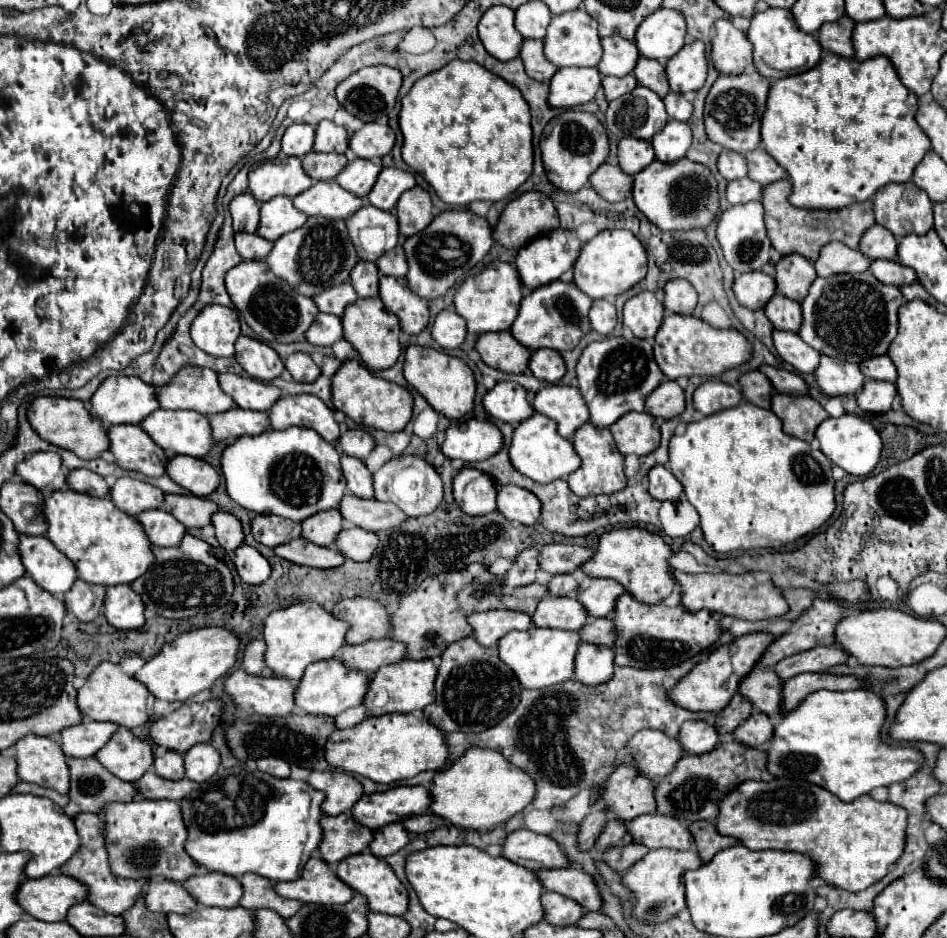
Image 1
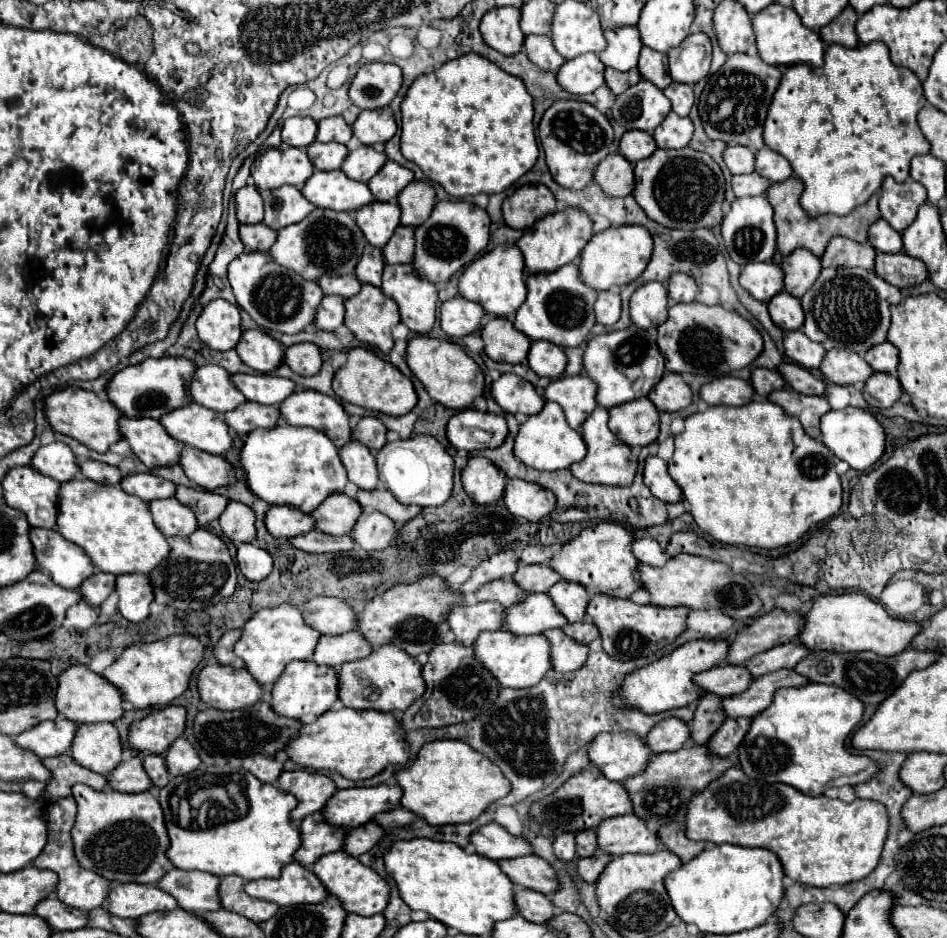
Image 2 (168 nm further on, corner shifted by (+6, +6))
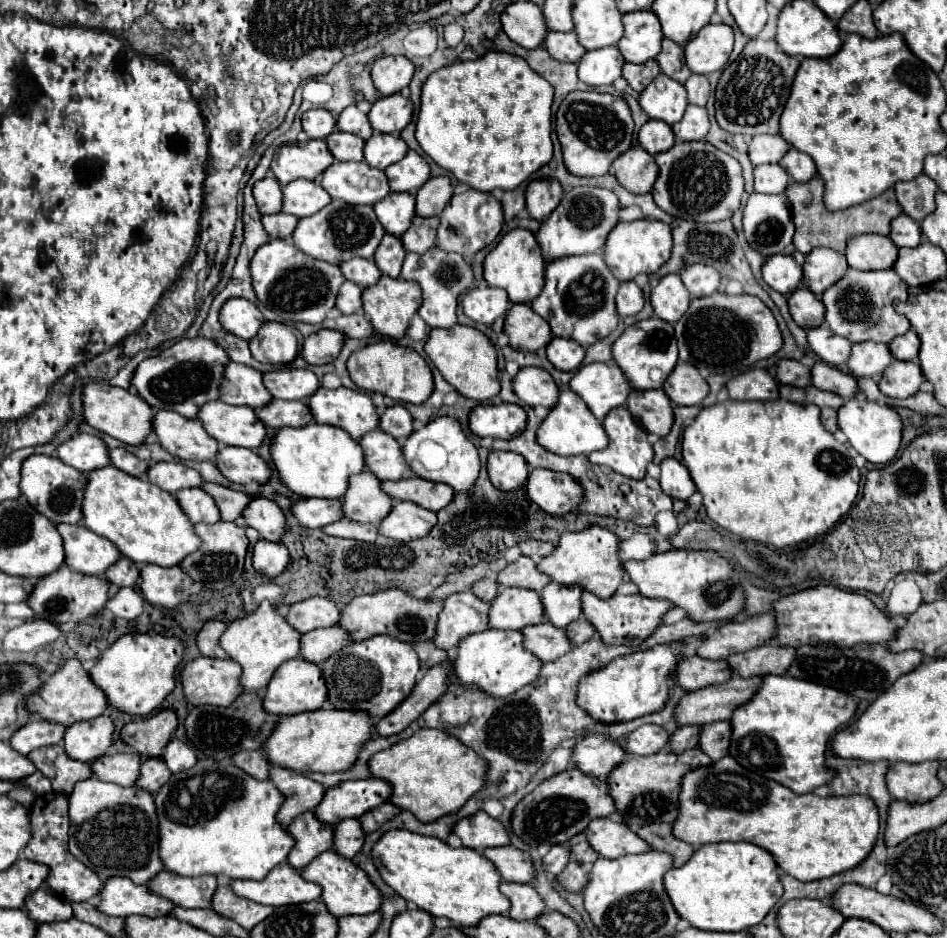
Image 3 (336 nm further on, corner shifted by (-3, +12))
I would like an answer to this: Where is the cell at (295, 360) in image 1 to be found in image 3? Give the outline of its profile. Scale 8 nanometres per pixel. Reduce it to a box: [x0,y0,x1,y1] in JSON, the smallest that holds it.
[302,330,344,364]

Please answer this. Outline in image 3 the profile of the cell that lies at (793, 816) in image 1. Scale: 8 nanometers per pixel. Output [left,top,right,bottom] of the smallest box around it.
[672,756,880,882]

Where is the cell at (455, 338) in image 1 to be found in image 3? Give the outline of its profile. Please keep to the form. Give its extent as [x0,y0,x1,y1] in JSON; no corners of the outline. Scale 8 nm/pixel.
[462,288,508,324]

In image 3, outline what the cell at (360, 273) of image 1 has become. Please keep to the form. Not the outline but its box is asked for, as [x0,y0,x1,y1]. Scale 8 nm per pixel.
[374,234,406,278]

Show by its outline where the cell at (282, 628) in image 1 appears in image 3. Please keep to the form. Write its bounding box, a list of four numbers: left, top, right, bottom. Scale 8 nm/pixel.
[220,602,300,698]

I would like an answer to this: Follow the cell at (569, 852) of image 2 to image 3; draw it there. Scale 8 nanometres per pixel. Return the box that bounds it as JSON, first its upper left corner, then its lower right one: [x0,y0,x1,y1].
[542,844,570,876]

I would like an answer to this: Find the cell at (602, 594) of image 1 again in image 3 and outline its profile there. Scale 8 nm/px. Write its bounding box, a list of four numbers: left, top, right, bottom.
[540,582,582,628]

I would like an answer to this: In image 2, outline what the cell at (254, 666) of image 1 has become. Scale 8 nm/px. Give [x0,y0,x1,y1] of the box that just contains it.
[213,630,245,668]

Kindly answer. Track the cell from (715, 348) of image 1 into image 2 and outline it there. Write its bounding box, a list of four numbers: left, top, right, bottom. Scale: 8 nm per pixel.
[657,302,763,378]

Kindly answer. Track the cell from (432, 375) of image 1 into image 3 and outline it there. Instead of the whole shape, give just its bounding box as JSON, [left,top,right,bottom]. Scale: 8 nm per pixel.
[424,324,500,402]

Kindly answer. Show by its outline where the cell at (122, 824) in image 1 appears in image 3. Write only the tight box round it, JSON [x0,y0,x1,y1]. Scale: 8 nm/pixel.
[68,778,164,884]

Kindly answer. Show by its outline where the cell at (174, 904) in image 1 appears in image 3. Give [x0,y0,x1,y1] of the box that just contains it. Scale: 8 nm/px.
[96,876,174,918]

